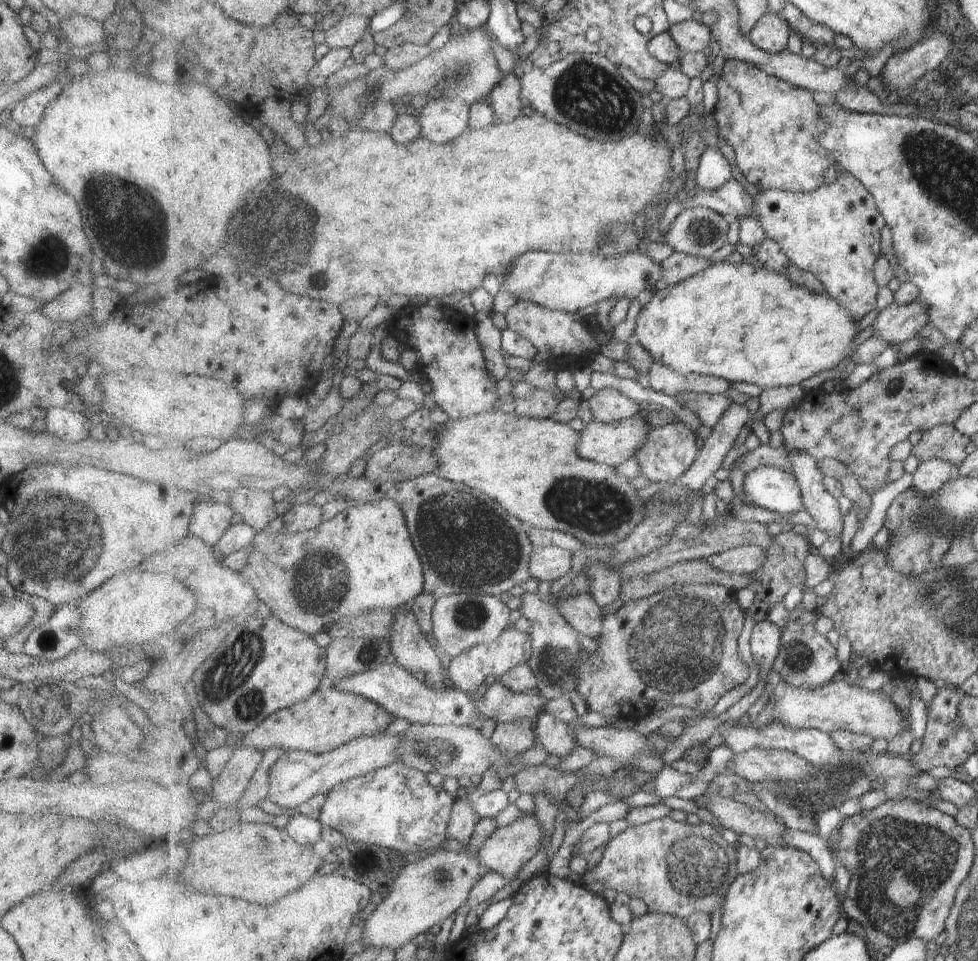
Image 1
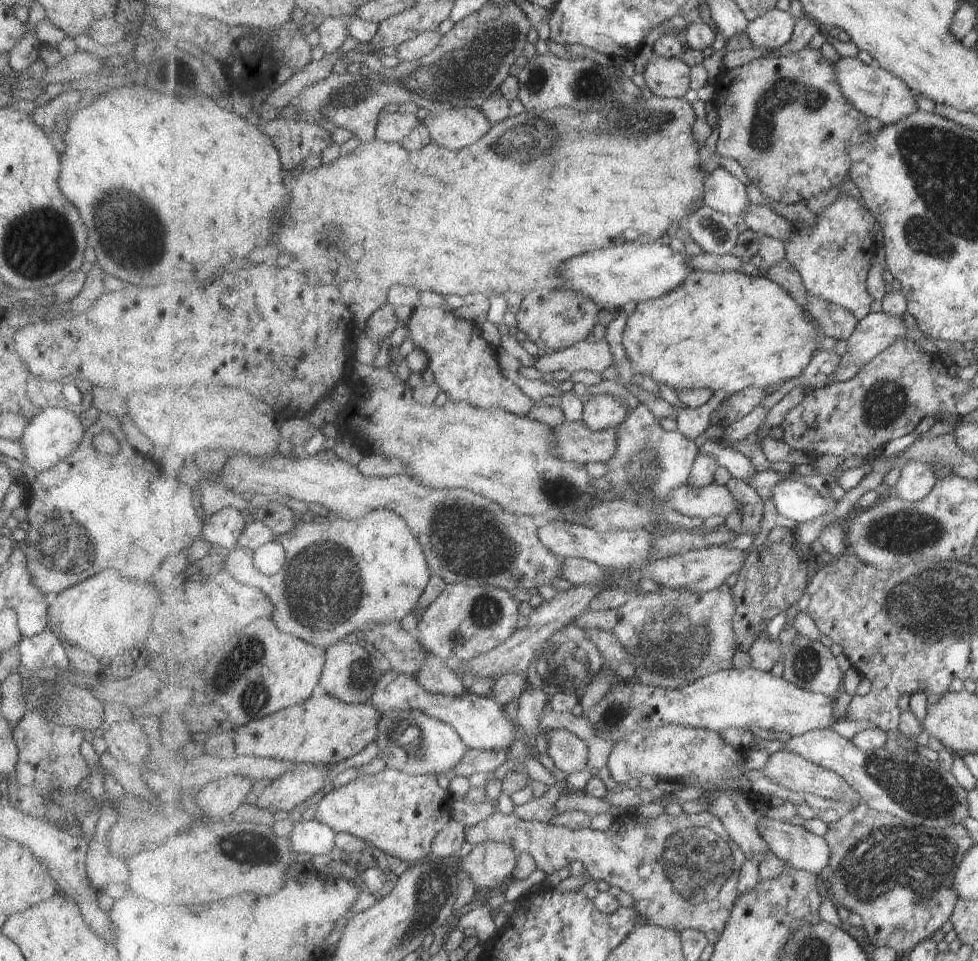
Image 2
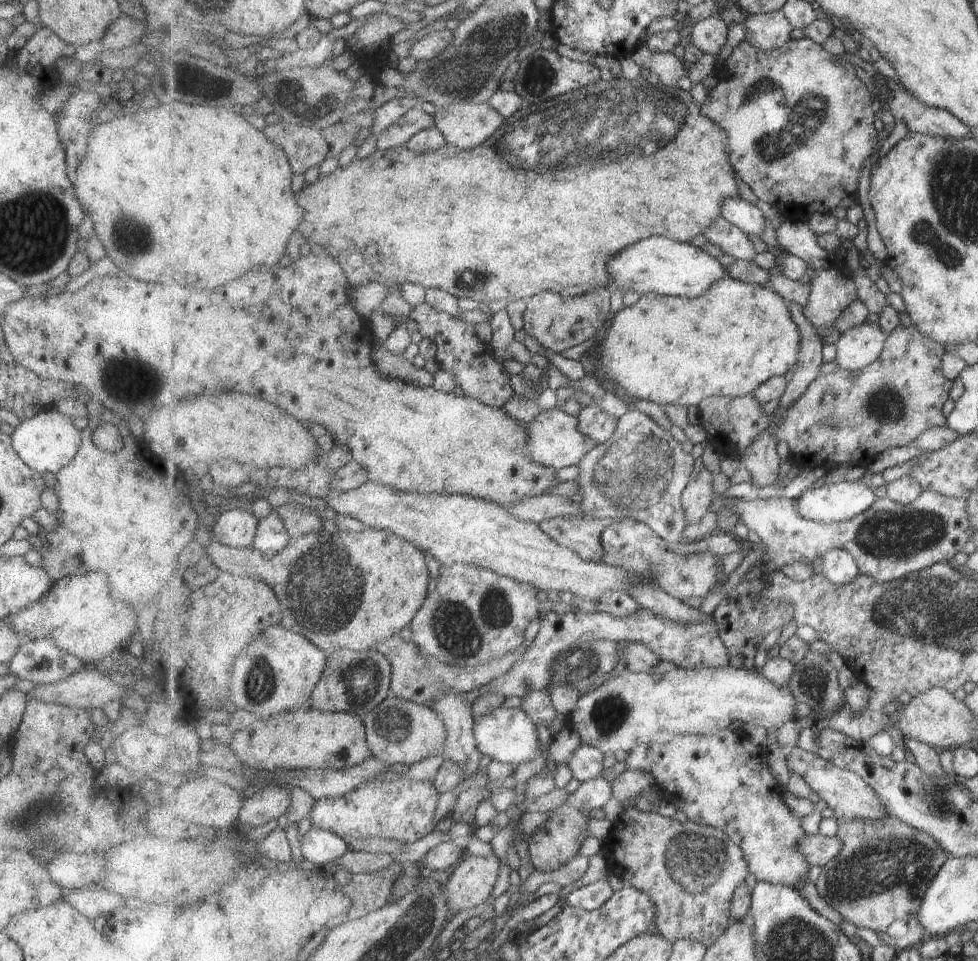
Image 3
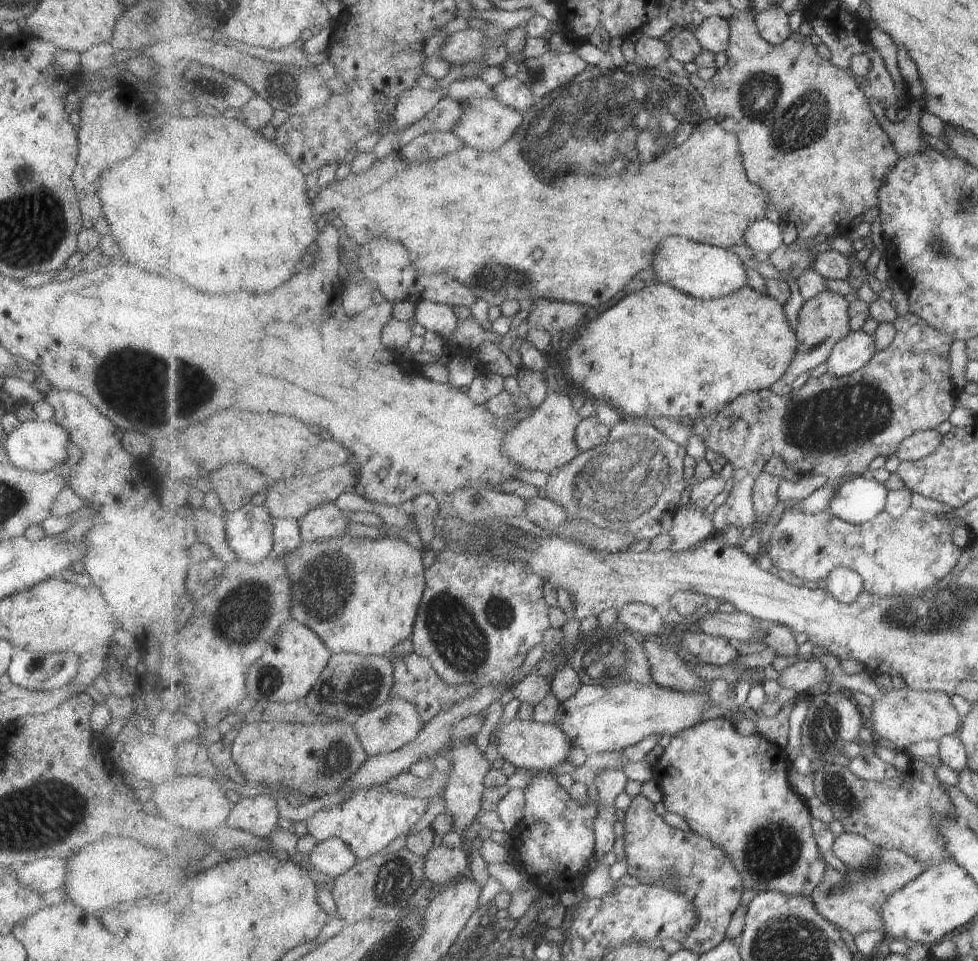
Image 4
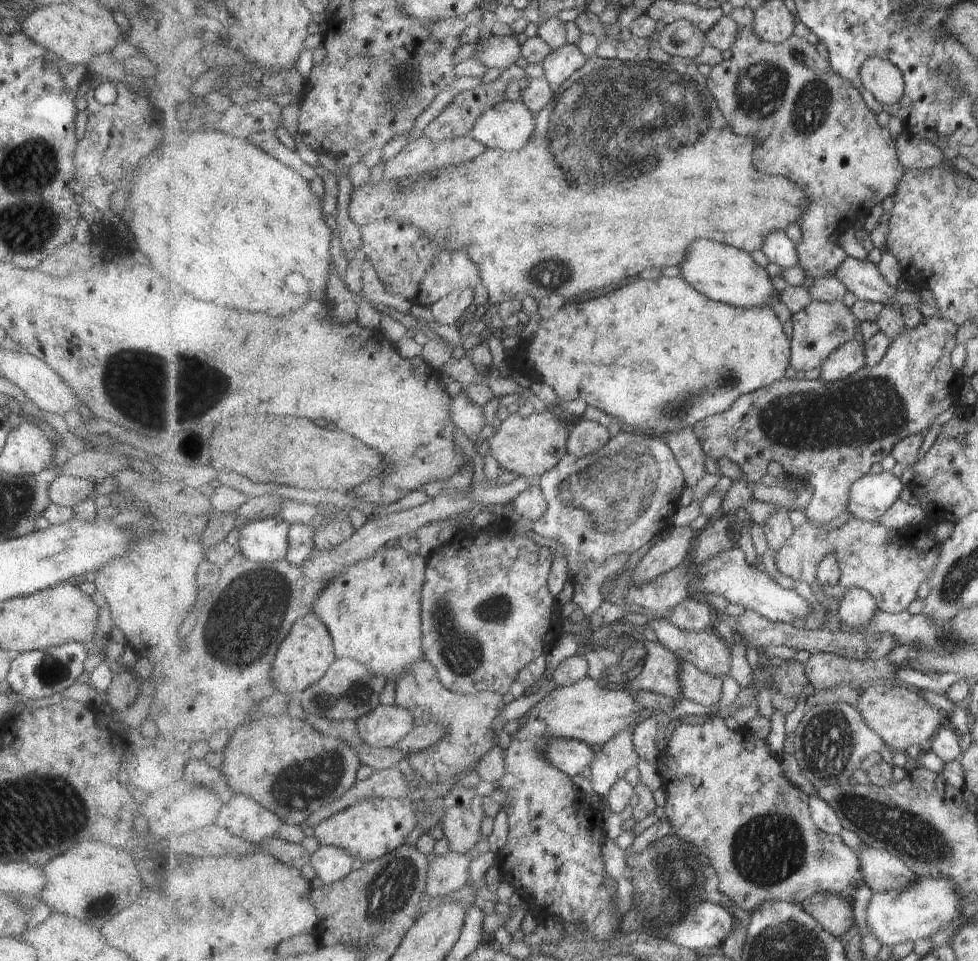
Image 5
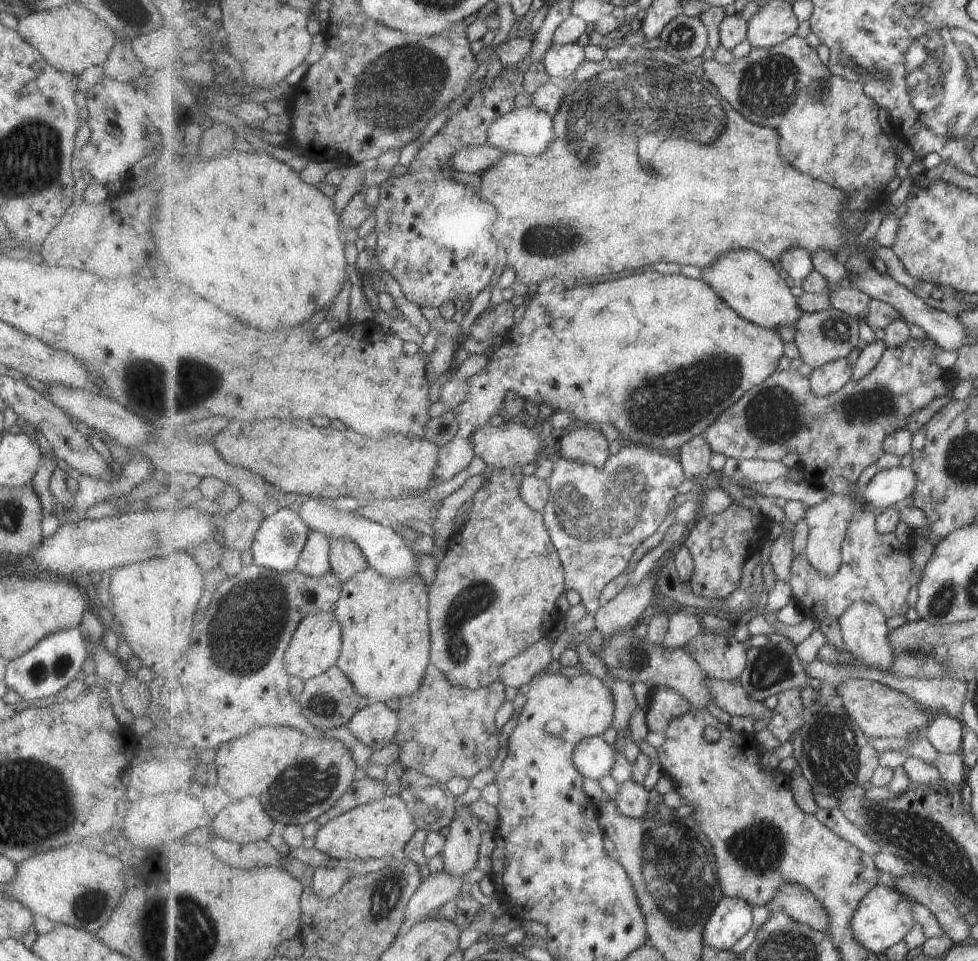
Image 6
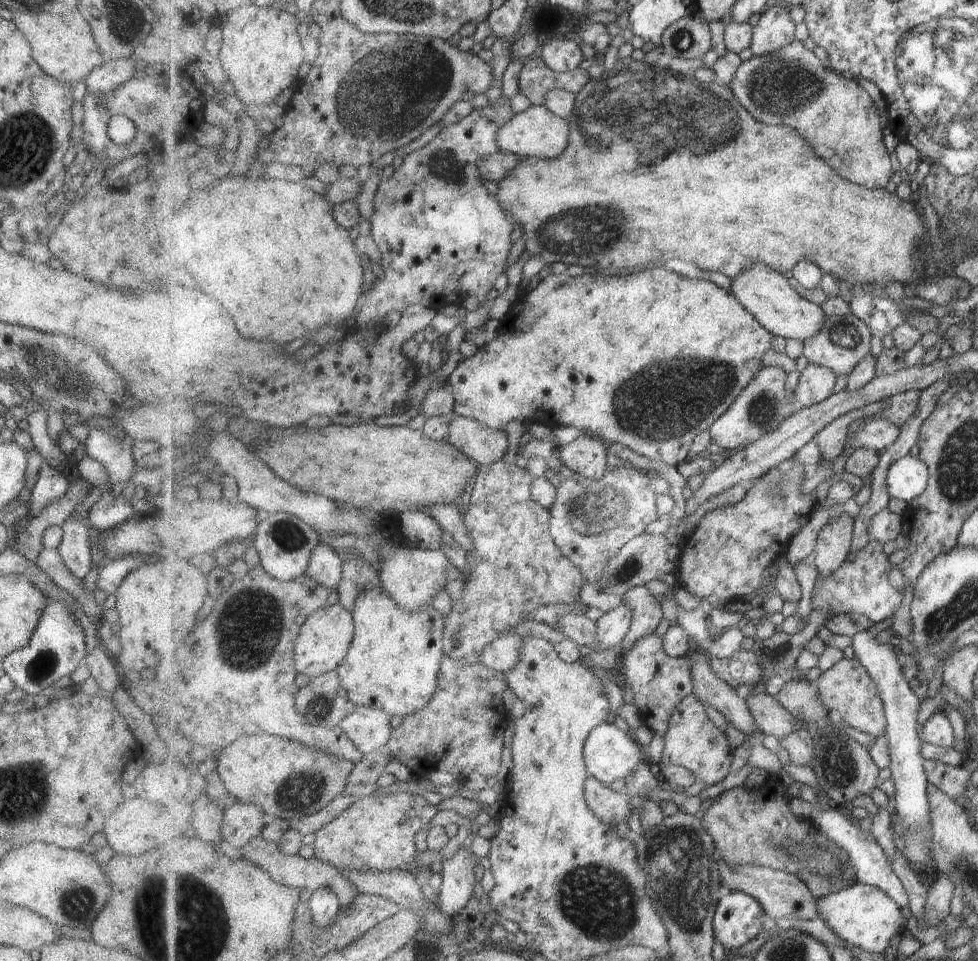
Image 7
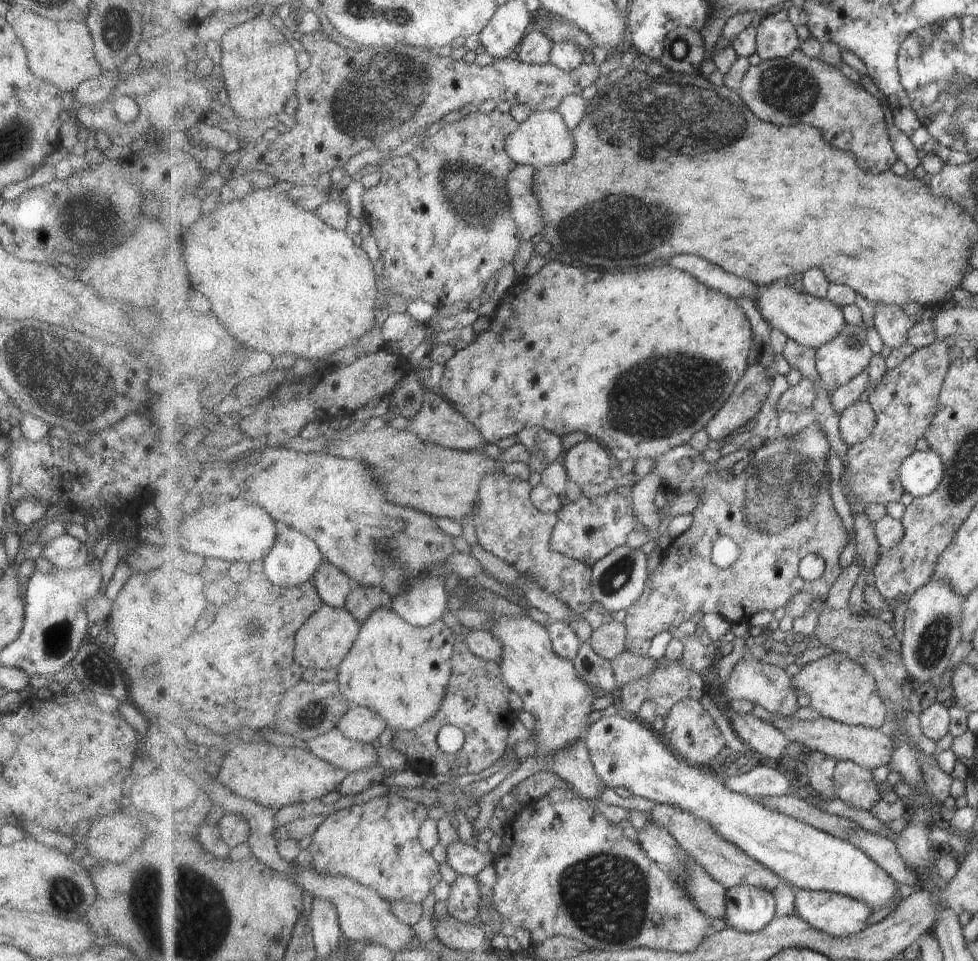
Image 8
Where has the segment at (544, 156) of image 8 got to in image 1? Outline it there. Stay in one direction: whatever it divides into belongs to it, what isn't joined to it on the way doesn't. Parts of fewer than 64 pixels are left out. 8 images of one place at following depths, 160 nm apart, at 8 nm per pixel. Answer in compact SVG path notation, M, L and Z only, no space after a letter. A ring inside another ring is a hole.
M437 98L417 112L417 118L423 128L423 136L445 144L461 136L469 128L472 108L463 101Z

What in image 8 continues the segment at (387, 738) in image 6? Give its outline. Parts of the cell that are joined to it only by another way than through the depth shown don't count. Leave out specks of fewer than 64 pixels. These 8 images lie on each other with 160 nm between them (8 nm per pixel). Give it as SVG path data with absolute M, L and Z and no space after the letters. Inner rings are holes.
M355 704L351 708L338 727L345 738L372 745L385 732L386 720L370 708Z

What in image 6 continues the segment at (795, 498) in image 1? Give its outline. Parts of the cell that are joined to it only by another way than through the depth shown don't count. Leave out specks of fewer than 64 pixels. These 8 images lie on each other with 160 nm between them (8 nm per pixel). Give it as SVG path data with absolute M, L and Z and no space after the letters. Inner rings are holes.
M911 467L885 469L878 471L868 484L860 489L859 496L863 496L869 505L877 509L895 507L899 503L908 502L917 481L917 475Z

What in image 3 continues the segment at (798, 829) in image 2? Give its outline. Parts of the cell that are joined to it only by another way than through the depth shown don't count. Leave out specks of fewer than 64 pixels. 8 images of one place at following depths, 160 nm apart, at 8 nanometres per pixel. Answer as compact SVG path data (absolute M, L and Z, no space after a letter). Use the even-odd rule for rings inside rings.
M820 832L816 835L803 835L798 842L798 851L810 866L821 866L822 868L831 862L842 851L841 839L837 837L826 837Z

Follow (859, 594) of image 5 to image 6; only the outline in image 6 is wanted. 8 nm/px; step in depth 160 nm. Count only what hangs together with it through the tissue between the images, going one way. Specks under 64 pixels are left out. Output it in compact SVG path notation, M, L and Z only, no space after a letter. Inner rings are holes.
M865 601L853 603L840 618L840 627L848 650L851 651L862 664L883 670L883 672L888 672L889 669L892 669L897 655L894 653L889 640L890 633L889 630L887 630L887 617L882 613L878 604Z

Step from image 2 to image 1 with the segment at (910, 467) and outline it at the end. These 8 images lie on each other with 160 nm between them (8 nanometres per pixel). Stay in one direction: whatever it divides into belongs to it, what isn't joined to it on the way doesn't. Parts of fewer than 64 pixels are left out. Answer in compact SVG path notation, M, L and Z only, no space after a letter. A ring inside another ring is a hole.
M932 458L918 464L913 474L912 487L917 488L921 494L932 496L957 476L957 468L951 462Z

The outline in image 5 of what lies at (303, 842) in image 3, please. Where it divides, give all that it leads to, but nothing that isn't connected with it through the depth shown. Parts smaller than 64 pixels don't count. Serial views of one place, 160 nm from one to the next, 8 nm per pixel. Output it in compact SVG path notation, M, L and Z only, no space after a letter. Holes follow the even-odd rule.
M320 845L311 854L309 864L316 871L318 878L328 885L348 877L359 862L340 846Z

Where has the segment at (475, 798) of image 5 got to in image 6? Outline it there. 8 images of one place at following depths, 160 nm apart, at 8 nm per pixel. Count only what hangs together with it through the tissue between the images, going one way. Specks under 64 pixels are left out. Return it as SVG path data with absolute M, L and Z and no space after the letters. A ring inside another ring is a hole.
M457 802L449 827L443 852L443 868L453 876L464 877L475 869L479 858L479 819L472 815L470 805Z

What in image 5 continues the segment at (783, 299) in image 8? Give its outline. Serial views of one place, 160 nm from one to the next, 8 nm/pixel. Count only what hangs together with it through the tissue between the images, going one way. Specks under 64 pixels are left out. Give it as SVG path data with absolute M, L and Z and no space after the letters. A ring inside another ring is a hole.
M705 239L697 240L693 248L689 248L687 258L681 264L681 274L693 288L697 288L697 292L709 296L711 300L751 308L770 306L771 296L775 292L771 275L763 267L747 251Z

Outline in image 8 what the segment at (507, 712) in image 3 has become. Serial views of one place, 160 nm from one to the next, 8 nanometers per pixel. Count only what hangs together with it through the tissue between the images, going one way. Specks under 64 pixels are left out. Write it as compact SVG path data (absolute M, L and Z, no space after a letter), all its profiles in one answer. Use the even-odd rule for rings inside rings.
M622 712L595 721L583 740L589 746L596 773L608 788L627 788L633 795L673 805L709 823L751 858L762 862L794 888L836 892L864 900L873 910L891 904L895 879L849 841L781 811L753 802L723 786L723 775L681 759L657 733L636 716Z

